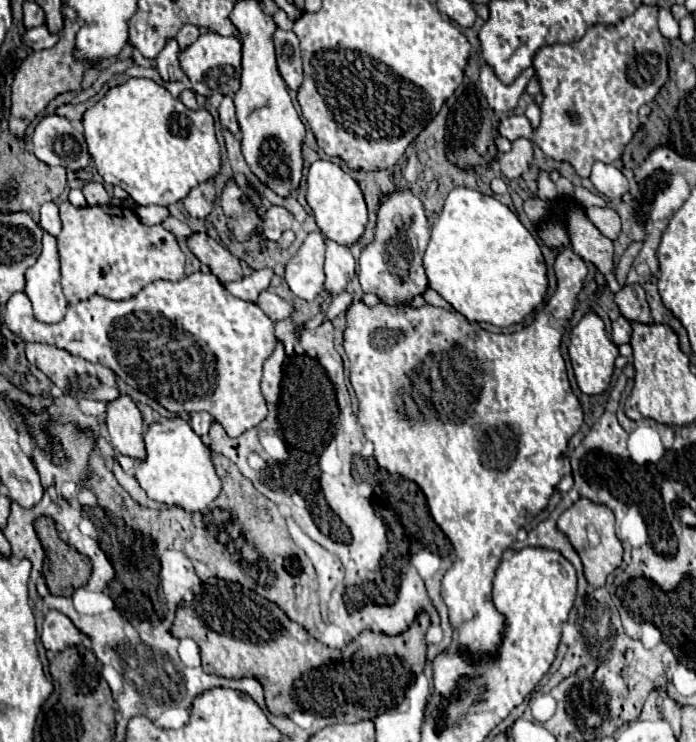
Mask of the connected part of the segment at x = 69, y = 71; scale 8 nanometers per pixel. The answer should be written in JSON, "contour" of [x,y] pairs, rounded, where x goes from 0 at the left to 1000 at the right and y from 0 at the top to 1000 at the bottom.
{"contour":[[[91,8],[91,22],[93,22],[93,38],[88,40],[88,54],[70,65],[70,67],[56,67],[47,70],[45,75],[39,75],[39,81],[33,81],[33,86],[27,89],[22,108],[19,108],[19,129],[16,129],[16,178],[22,178],[22,183],[33,186],[33,178],[39,173],[39,167],[65,148],[65,143],[91,124],[99,121],[114,121],[116,108],[119,108],[119,97],[122,97],[122,84],[108,78],[108,46],[116,40],[116,35],[122,32],[108,11],[102,8]]]}

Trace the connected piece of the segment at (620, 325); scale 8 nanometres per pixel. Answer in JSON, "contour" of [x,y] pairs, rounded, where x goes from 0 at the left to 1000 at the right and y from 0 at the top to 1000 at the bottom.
{"contour":[[[889,426],[881,434],[881,447],[878,447],[878,458],[889,466],[889,464],[901,464],[907,456],[907,434],[898,426]]]}

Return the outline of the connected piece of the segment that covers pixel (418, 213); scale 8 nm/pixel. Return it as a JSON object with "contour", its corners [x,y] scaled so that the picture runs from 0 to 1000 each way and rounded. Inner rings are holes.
{"contour":[[[570,253],[562,261],[550,261],[542,280],[542,299],[539,299],[539,321],[533,329],[527,329],[516,348],[516,380],[522,394],[536,394],[547,402],[547,407],[559,412],[576,412],[588,407],[593,399],[608,396],[614,388],[614,372],[608,367],[608,340],[614,334],[616,323],[616,302],[611,291],[608,272],[599,261],[593,261],[588,253]]]}

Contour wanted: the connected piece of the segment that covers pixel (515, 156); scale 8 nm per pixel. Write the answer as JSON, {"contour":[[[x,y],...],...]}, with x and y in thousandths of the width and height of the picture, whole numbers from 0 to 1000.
{"contour":[[[743,186],[743,189],[737,191],[737,199],[734,199],[728,208],[720,208],[720,210],[717,210],[720,232],[728,235],[731,243],[743,240],[740,235],[749,235],[749,232],[760,224],[763,210],[766,210],[763,191],[760,191],[757,186]]]}

